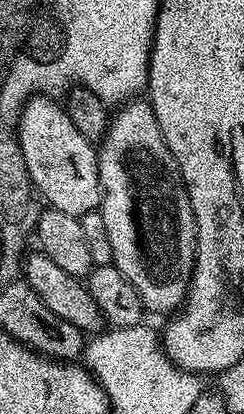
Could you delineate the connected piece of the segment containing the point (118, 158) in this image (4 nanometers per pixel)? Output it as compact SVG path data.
M132 100L120 105L110 115L107 135L97 146L99 156L99 185L101 187L101 209L105 228L109 231L109 244L113 247L113 264L137 288L144 311L170 315L178 311L187 301L187 290L191 287L191 273L195 267L195 245L197 228L193 208L189 204L183 174L179 171L173 152L163 139L157 116L150 101Z

